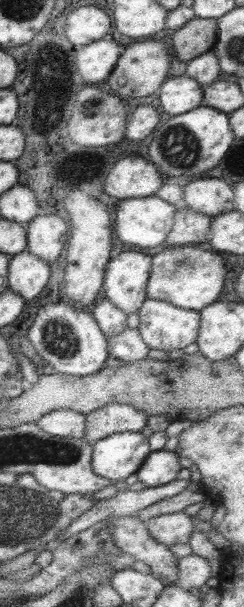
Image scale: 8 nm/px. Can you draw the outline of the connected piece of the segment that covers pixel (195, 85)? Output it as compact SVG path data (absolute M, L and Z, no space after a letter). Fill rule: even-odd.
M187 74L168 77L160 88L157 98L161 107L173 116L204 105L204 86Z

